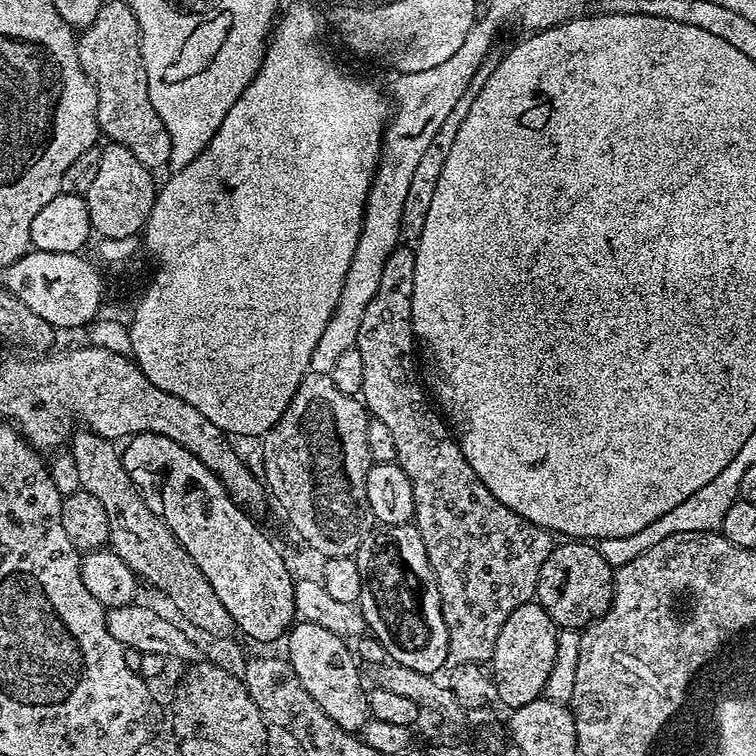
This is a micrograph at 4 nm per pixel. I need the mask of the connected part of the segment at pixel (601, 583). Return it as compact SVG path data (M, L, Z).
M557 543L552 549L550 558L546 558L546 562L542 562L542 574L538 574L538 586L534 597L535 603L542 605L546 610L546 614L550 614L550 618L556 623L557 629L583 630L601 616L604 616L611 606L613 573L612 565L606 562L606 558L602 558L599 547L595 543Z

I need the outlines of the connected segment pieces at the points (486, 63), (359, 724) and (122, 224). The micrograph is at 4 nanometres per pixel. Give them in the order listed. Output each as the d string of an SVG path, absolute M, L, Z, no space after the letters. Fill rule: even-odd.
M496 50L486 54L486 58L478 66L470 86L466 86L466 90L462 90L458 103L450 109L450 115L442 121L438 134L434 134L434 139L430 141L429 148L422 153L422 159L418 161L418 166L414 166L414 178L410 181L410 187L406 194L406 203L402 205L401 241L412 246L420 241L420 235L426 222L426 214L430 210L430 201L434 198L434 190L438 187L438 177L442 175L442 166L446 166L446 158L450 154L450 149L454 146L454 138L458 135L462 122L466 122L466 114L470 114L470 106L474 106L474 98L478 98L478 90L482 90L482 86L486 86L486 78L490 78L490 74L494 74L500 57L501 53Z
M303 622L293 623L290 631L287 633L288 653L286 659L292 665L294 674L306 686L306 694L314 698L316 707L326 717L329 716L331 723L336 728L341 728L346 732L353 734L359 733L364 725L368 723L370 717L368 714L368 693L366 684L360 681L361 665L358 663L349 641L338 634L330 634L330 630L325 630L322 626L314 626Z
M111 142L105 145L100 148L94 183L84 195L84 201L90 210L92 231L105 240L130 238L143 233L144 223L148 221L148 215L156 201L158 180L152 177L155 176L153 169L142 166L142 162L138 162L138 158L134 158L126 146Z

